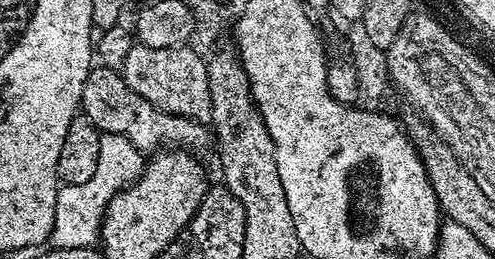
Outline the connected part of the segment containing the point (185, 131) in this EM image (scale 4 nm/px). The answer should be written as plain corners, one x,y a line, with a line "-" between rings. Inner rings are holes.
90,69
87,83
83,83
80,112
87,119
91,119
91,123
95,123
95,127
102,133
123,135
123,139
131,139
131,143
135,143
135,147
142,151
157,151
168,147
201,155
211,145
211,129
208,124
162,113
143,96
136,94
116,69

